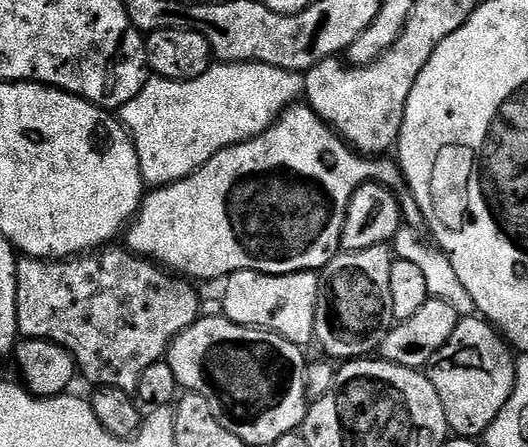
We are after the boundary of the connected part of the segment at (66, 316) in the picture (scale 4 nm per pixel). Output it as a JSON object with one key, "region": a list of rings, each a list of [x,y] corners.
{"region":[[[105,247],[100,251],[82,253],[76,257],[64,259],[46,259],[43,257],[22,256],[17,262],[17,332],[22,338],[35,341],[54,341],[59,347],[67,349],[77,364],[80,376],[86,377],[93,387],[108,387],[122,389],[124,393],[136,394],[139,375],[151,363],[162,360],[168,354],[169,342],[178,337],[188,325],[194,325],[202,316],[202,294],[193,290],[194,282],[180,275],[174,275],[170,270],[160,266],[156,261],[150,261],[147,257],[138,257],[136,253],[130,253],[128,248],[113,249]]]}

